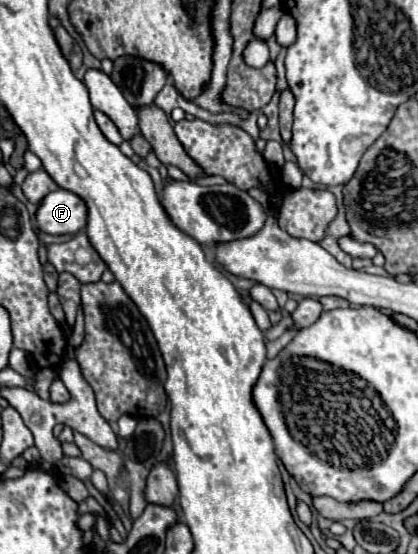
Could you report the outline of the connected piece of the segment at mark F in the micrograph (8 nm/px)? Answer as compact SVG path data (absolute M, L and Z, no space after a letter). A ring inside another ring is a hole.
M55 190L43 198L37 212L37 226L53 236L77 234L87 224L87 206L83 198L69 190Z

